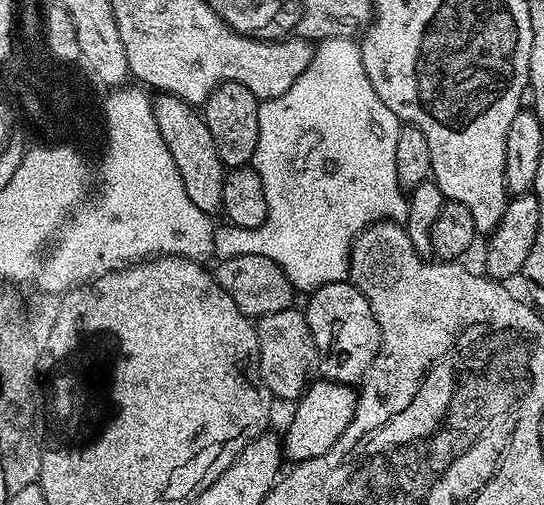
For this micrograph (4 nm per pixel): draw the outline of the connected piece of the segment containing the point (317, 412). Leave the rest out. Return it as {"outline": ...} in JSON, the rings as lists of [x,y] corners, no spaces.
{"outline":[[[315,380],[293,406],[294,418],[286,429],[286,437],[284,436],[285,456],[297,463],[326,455],[336,439],[344,435],[348,423],[352,423],[352,415],[357,406],[358,393],[355,386],[339,381]]]}

